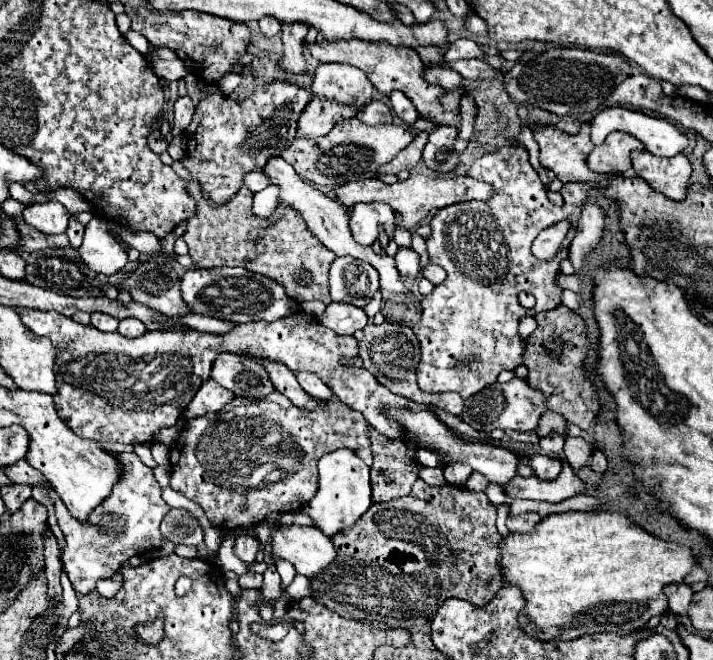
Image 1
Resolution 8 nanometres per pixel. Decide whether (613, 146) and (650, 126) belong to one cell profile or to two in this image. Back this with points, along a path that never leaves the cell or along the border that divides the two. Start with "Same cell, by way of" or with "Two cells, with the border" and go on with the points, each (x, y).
Two cells, with the border (593, 146), (601, 145), (610, 133), (624, 132), (639, 139), (645, 148)

